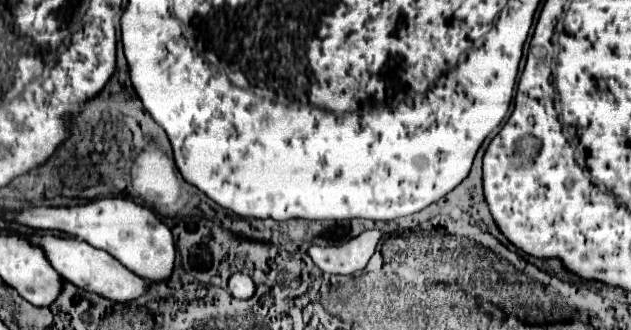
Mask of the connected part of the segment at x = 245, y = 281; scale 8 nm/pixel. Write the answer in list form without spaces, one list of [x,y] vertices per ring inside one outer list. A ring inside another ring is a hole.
[[[234,273],[230,277],[230,293],[238,299],[250,299],[256,291],[256,285],[252,281],[252,277],[244,275],[244,273]]]

